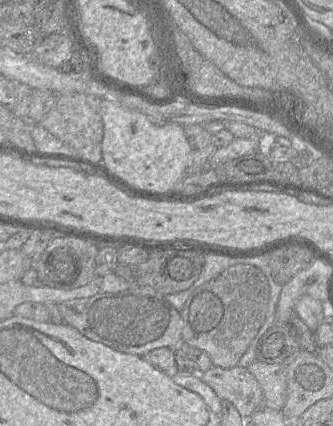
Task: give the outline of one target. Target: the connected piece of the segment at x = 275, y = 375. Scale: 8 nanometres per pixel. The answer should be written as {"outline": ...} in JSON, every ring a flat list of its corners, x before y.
{"outline":[[255,360,247,369,257,379,264,396,264,406,281,410,286,402,286,365,265,363]]}

